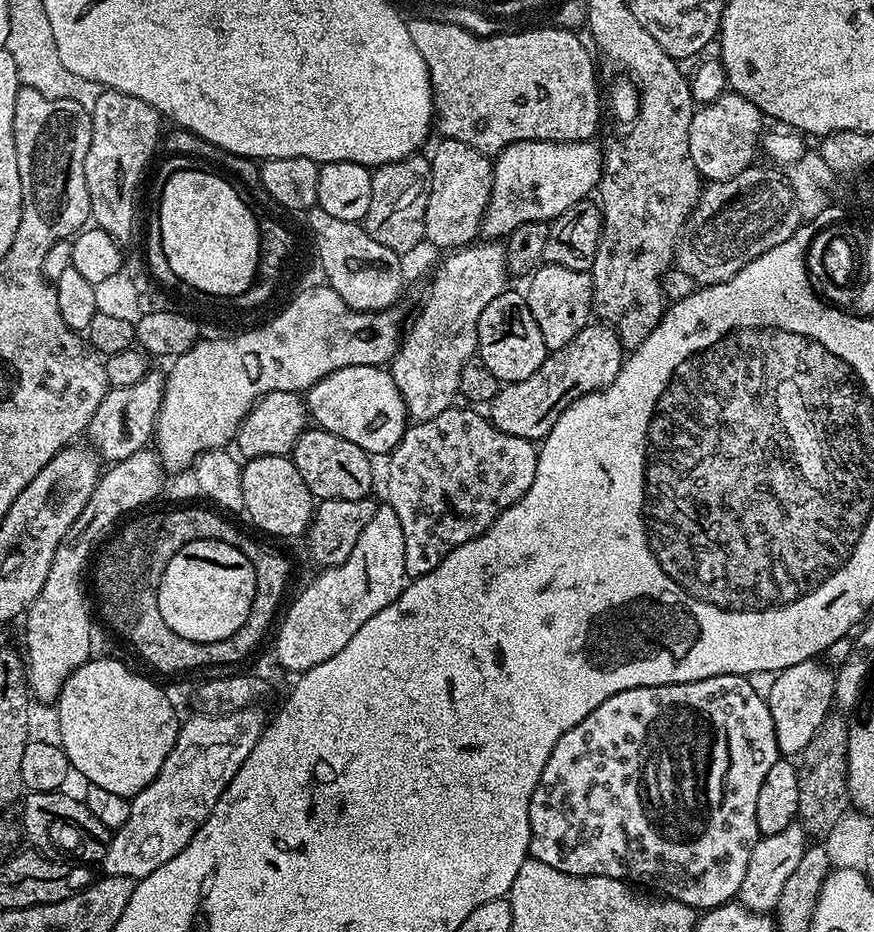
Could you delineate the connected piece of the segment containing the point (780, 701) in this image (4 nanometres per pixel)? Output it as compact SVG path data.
M816 658L803 660L776 673L767 701L770 718L774 718L774 738L778 740L781 757L796 758L833 707L836 673L820 662Z

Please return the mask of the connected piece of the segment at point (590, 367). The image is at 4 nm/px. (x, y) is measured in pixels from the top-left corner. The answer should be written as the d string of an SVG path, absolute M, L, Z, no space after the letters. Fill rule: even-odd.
M589 322L569 344L551 349L547 358L542 362L542 366L538 366L538 370L534 370L530 378L522 378L522 382L501 387L499 394L492 399L490 405L491 422L495 428L506 434L514 434L518 438L526 438L533 442L543 441L548 431L551 430L552 423L569 404L574 403L579 396L603 390L610 382L614 382L625 359L626 349L621 344L620 335L617 334L615 328L607 322Z

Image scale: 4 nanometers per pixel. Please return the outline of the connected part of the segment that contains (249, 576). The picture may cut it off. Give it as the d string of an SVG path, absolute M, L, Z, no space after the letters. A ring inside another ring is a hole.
M190 541L170 558L158 586L162 622L194 642L218 642L230 638L250 614L256 593L254 566L242 550L222 541Z

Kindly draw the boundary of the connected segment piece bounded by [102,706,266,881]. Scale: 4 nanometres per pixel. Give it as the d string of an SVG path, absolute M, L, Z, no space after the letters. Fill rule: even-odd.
M256 706L240 708L236 712L223 714L200 714L193 720L184 720L180 726L180 733L176 735L174 746L156 777L144 789L131 797L130 818L120 828L115 829L112 841L108 844L108 853L104 855L102 870L104 876L131 876L133 880L141 880L146 874L158 870L178 850L182 850L194 838L196 831L206 822L210 810L218 802L218 798L228 788L228 783L238 774L242 762L250 758L250 750L264 733L266 716L256 709Z

